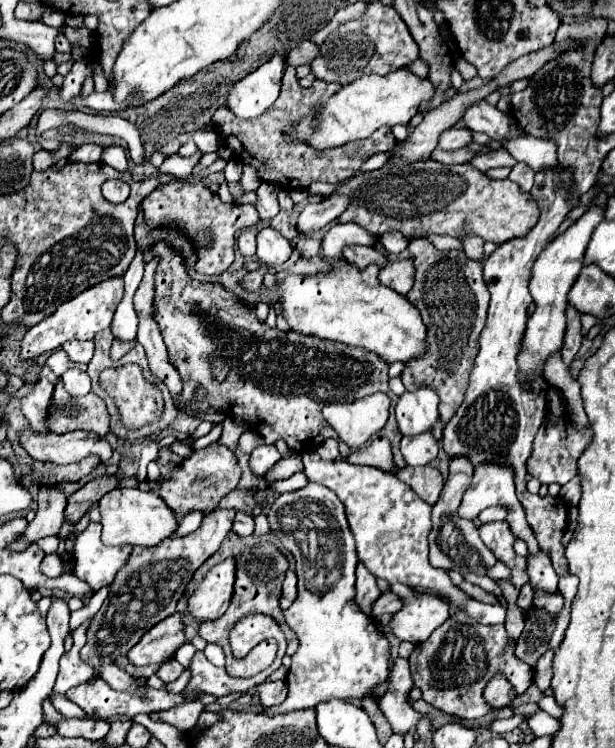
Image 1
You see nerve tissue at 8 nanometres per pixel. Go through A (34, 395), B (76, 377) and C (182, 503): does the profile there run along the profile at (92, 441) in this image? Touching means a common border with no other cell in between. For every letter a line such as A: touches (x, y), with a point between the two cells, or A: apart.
A: touches (37, 430)
B: apart
C: apart

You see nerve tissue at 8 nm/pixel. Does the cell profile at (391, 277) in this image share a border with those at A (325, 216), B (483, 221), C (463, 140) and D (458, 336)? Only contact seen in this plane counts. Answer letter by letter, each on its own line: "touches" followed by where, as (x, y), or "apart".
A: apart
B: apart
C: apart
D: touches (414, 275)

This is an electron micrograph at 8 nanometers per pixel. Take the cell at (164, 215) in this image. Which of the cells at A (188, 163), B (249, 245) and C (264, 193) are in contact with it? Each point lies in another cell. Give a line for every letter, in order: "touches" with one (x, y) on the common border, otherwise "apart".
A: touches (182, 178)
B: touches (238, 236)
C: touches (256, 211)

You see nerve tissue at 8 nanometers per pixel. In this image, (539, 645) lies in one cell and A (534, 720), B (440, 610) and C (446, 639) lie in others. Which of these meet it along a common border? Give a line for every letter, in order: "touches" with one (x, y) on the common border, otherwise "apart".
A: apart
B: apart
C: touches (521, 659)

